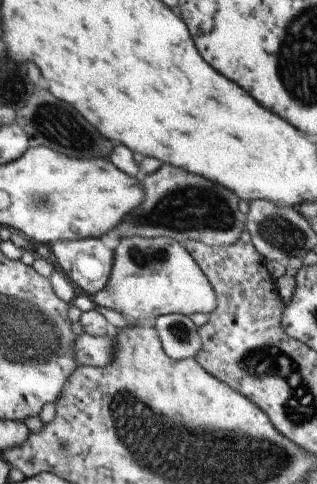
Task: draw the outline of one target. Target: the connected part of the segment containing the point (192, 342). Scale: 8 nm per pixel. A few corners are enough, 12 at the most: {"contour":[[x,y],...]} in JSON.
{"contour":[[171,313],[152,322],[173,360],[192,358],[201,348],[187,315]]}

